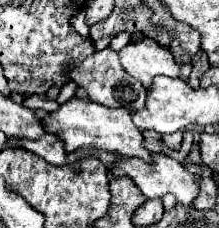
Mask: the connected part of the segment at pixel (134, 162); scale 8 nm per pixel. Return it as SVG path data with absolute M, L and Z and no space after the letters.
M155 155L153 163L147 163L143 159L137 159L137 157L131 157L131 159L125 159L121 163L117 163L111 173L115 177L121 177L121 175L127 175L135 181L135 185L141 189L141 193L147 197L147 199L155 199L155 197L163 197L167 193L175 195L177 203L183 203L183 205L193 205L193 199L199 195L199 175L193 175L189 173L183 163L179 163L177 159L169 157L169 155Z

